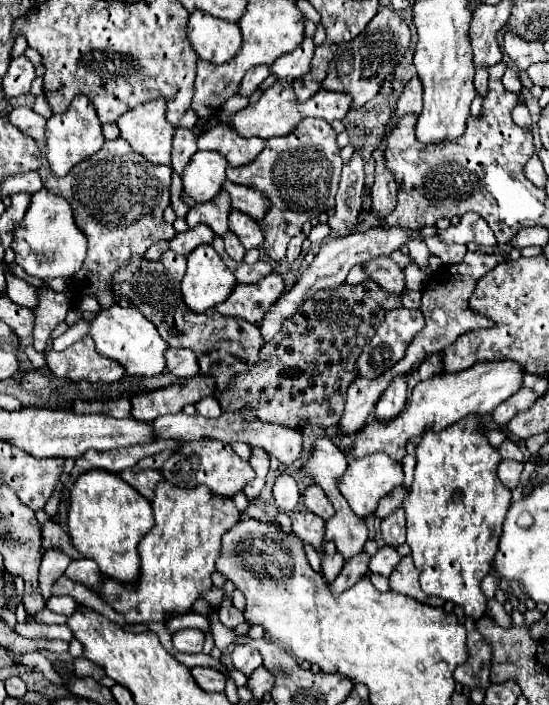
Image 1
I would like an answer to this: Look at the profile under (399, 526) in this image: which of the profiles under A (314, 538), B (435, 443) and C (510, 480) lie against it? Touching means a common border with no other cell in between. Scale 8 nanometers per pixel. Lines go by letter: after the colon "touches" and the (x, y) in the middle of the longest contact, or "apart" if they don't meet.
A: apart
B: touches (405, 524)
C: apart

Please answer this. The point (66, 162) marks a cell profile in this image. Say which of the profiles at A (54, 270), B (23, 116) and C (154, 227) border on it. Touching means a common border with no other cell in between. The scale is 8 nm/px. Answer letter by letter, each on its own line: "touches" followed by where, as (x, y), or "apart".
A: apart
B: touches (44, 132)
C: touches (78, 163)

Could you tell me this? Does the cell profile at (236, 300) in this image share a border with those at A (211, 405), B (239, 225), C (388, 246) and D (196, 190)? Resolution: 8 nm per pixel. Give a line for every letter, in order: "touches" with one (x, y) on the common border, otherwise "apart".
A: apart
B: apart
C: touches (269, 308)
D: apart

